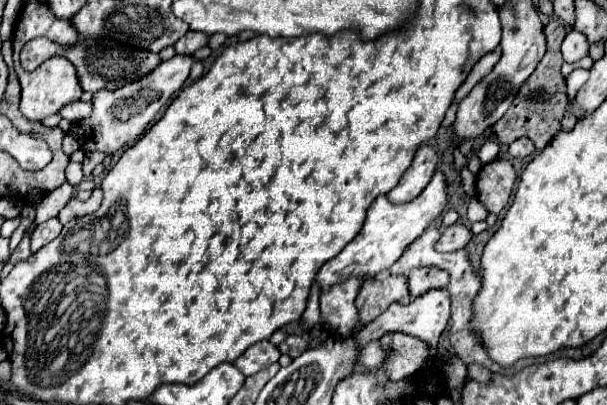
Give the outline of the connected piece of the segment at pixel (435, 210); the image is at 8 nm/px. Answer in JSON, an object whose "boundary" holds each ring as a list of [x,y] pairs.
{"boundary":[[[435,170],[427,188],[411,202],[393,204],[387,198],[387,194],[377,196],[367,212],[365,224],[359,230],[359,234],[349,242],[347,248],[343,248],[335,258],[331,258],[319,270],[317,282],[321,284],[321,288],[329,288],[333,284],[343,282],[349,276],[375,276],[381,270],[389,268],[403,254],[405,246],[409,242],[413,242],[417,236],[421,236],[423,230],[447,210],[449,200],[451,200],[451,196],[449,196],[449,186],[447,186],[447,178],[445,178],[443,170]]]}

